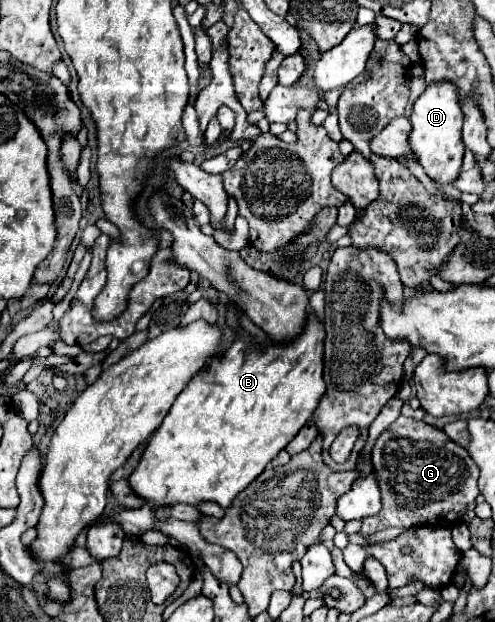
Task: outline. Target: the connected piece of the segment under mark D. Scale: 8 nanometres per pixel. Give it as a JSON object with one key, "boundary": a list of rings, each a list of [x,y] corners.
{"boundary":[[[450,81],[430,83],[414,103],[414,109],[410,115],[410,123],[412,123],[410,147],[418,163],[424,167],[426,175],[440,185],[452,185],[460,175],[462,155],[464,155],[464,143],[460,137],[462,119],[464,119],[464,113],[460,109],[460,93],[456,85]]]}

